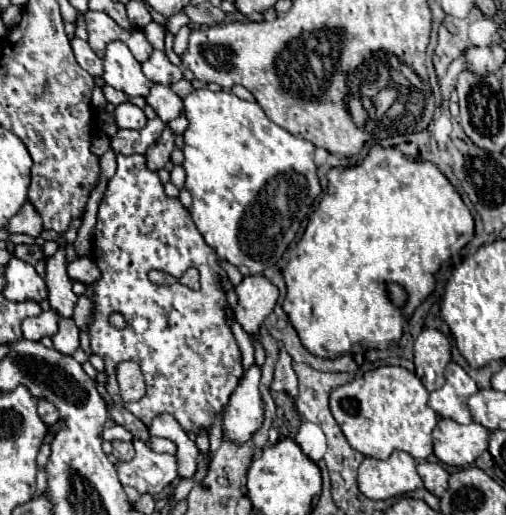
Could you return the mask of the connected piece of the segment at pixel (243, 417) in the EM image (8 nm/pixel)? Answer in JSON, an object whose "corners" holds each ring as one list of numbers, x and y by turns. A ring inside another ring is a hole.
{"corners":[[253,364,241,378,241,384,233,390,221,420,223,440,229,440,237,446,249,442,253,434,261,428,265,418,265,406,259,394,261,368]]}

